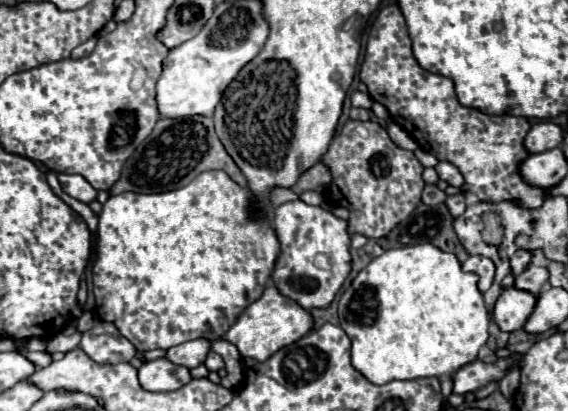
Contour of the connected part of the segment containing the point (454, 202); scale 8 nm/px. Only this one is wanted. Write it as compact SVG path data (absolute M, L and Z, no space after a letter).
M450 195L450 197L446 197L444 203L446 203L446 207L448 207L448 211L450 211L452 217L462 215L464 209L466 209L466 205L464 205L464 197L462 197L462 195Z

